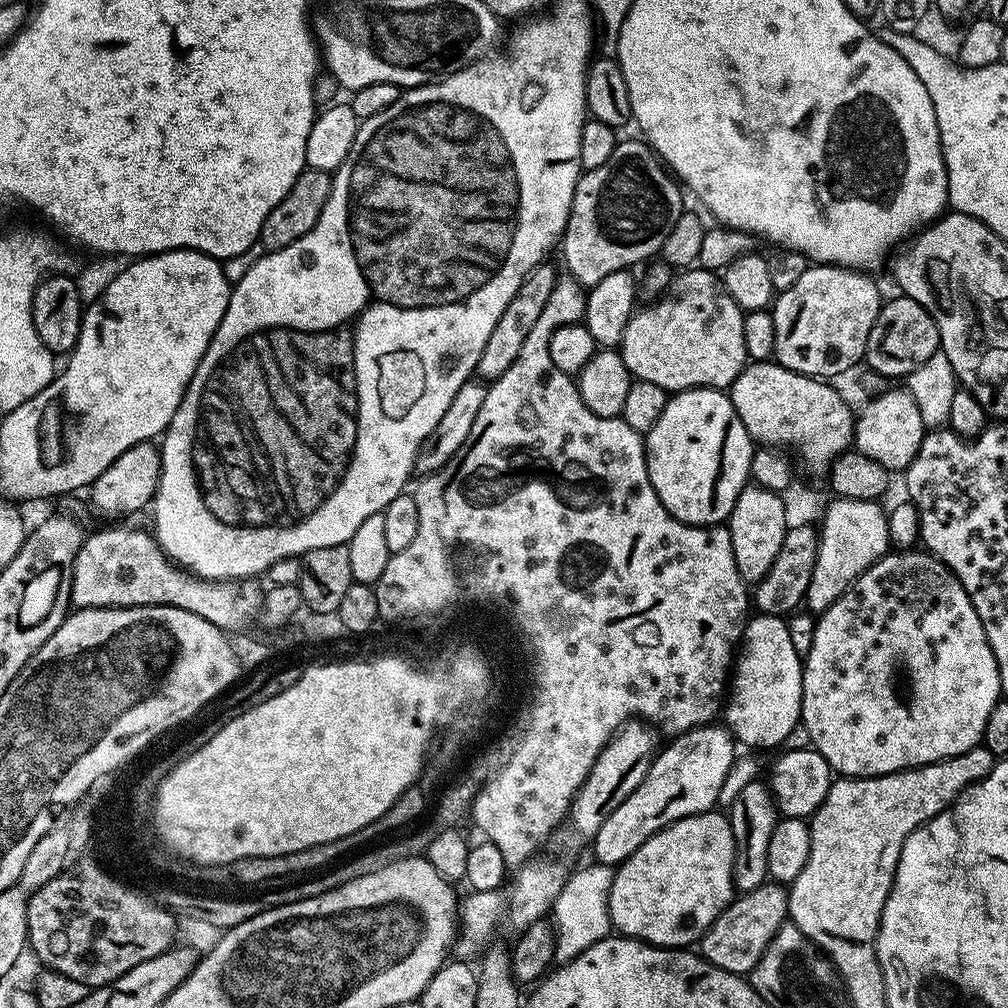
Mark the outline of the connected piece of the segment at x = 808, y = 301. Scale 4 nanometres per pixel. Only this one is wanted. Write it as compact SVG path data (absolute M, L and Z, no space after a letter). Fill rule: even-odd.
M813 263L784 293L775 297L770 311L774 318L775 363L786 370L794 370L803 376L832 378L848 372L856 363L864 360L866 342L870 330L880 313L882 295L871 275L857 272L855 268L839 268L837 264Z

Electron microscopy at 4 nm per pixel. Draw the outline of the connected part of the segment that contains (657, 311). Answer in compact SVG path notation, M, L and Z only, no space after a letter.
M692 266L681 271L662 295L653 299L656 301L649 308L641 307L633 312L618 349L631 376L654 382L654 386L662 386L670 394L687 392L689 388L727 389L749 363L746 338L742 338L745 313L734 302L734 298L730 298L730 294L724 289L723 279L717 273L715 276L698 267Z

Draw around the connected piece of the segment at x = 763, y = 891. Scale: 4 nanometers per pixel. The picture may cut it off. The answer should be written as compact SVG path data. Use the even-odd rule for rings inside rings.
M765 882L758 890L737 895L732 903L709 926L698 941L699 955L706 962L736 976L751 973L762 958L766 946L788 920L788 888L775 882Z

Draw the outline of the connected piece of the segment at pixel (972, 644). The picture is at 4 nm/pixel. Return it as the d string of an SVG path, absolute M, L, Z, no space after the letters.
M896 550L882 557L849 586L846 594L842 594L842 598L838 598L834 606L819 613L810 654L802 660L804 677L801 721L810 732L811 747L815 748L818 754L822 754L822 758L826 758L833 773L844 778L885 776L891 772L903 772L906 768L921 768L923 764L933 764L977 747L983 741L990 710L994 710L994 706L1002 696L996 659L990 650L990 642L982 630L978 610L974 610L962 582L958 582L956 575L941 560L937 560L927 551L916 551Z

